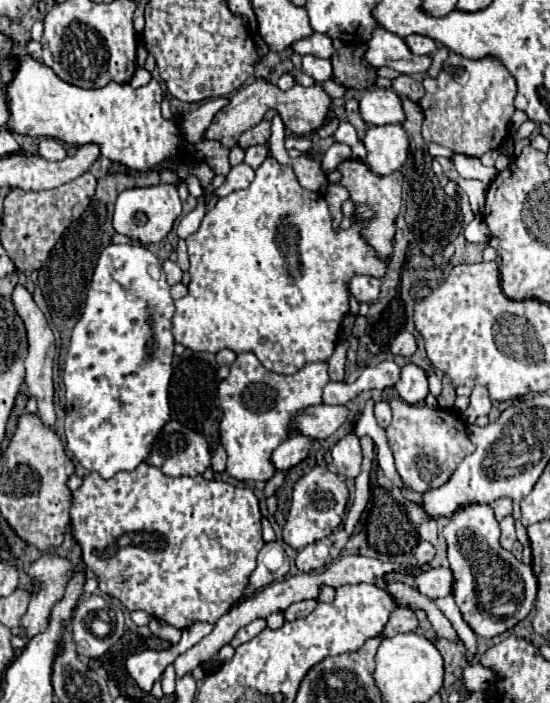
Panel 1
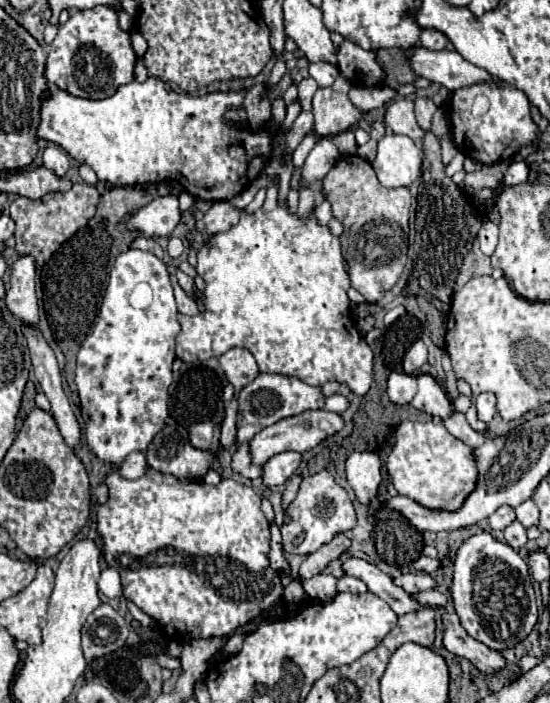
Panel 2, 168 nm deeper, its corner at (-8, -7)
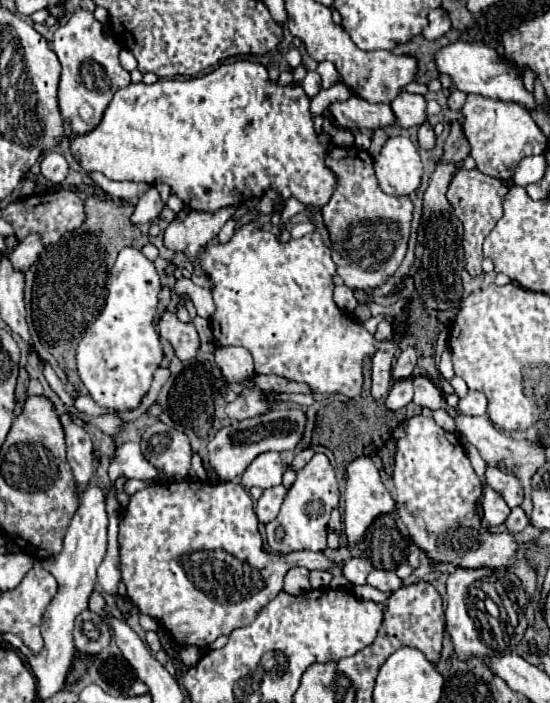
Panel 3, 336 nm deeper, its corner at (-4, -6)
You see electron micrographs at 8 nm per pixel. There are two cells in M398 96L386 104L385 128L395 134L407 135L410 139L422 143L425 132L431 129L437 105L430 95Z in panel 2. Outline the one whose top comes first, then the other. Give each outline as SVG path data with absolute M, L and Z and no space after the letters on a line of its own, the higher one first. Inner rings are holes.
M398 96L386 104L385 128L395 134L407 135L410 139L422 143L425 132L418 126L415 117L415 96Z
M421 94L415 95L415 117L418 126L427 132L431 129L434 112L437 110L437 105L434 104L430 95L428 97L420 97Z

